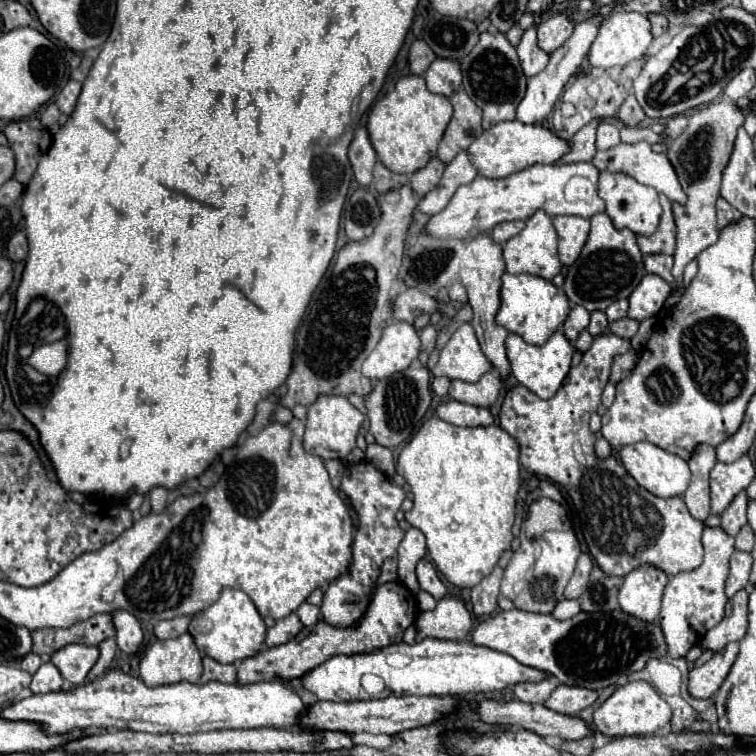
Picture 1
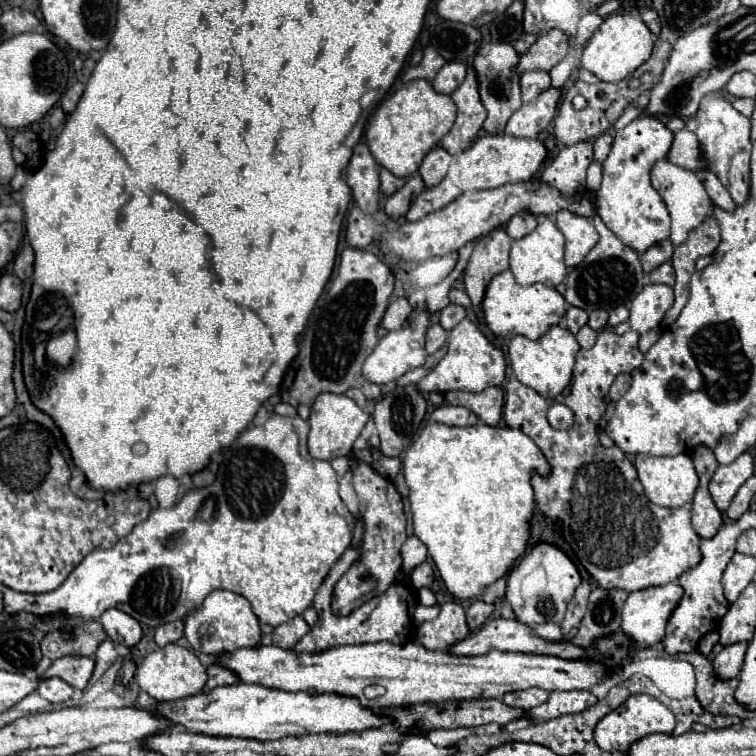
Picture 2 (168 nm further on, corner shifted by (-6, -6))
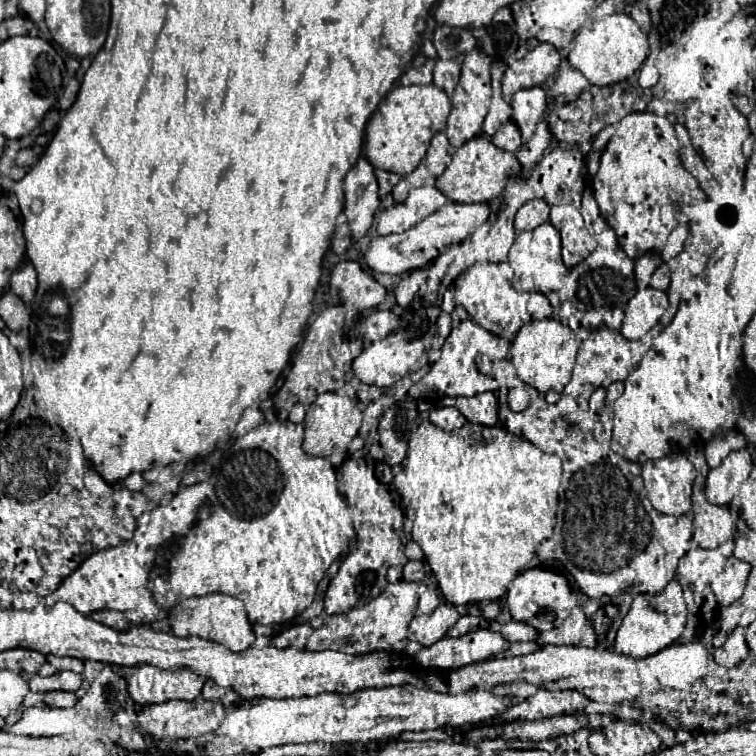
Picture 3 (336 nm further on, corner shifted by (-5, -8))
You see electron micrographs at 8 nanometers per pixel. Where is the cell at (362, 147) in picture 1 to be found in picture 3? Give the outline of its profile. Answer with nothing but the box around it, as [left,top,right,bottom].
[345,158,377,240]

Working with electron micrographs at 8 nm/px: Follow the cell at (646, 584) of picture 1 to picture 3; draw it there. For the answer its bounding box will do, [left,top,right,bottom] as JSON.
[615,580,687,658]

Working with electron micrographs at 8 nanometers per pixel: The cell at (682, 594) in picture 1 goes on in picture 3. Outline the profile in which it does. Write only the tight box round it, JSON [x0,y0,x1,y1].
[677,532,741,616]

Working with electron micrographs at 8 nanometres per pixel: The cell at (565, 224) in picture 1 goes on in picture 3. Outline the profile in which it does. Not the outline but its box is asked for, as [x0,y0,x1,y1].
[549,204,595,268]

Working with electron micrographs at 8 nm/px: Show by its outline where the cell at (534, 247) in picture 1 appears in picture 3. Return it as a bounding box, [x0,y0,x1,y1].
[507,222,567,294]

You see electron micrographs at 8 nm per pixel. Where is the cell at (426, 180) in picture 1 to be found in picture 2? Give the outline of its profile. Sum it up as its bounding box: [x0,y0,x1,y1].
[418,146,452,188]

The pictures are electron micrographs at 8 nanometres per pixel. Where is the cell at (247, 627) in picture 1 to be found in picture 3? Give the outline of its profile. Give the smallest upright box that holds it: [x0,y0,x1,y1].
[171,592,255,652]

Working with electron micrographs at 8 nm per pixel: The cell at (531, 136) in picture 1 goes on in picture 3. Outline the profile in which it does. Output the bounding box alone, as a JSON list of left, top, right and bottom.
[435,136,523,202]

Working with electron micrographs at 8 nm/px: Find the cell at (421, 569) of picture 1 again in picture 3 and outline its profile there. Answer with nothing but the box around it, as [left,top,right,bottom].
[403,560,425,584]

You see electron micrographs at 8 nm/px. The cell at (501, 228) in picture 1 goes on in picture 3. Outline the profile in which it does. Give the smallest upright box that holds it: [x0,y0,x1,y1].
[513,200,549,232]

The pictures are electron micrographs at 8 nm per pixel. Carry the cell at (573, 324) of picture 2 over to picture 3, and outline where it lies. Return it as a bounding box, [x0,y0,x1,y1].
[559,302,583,328]

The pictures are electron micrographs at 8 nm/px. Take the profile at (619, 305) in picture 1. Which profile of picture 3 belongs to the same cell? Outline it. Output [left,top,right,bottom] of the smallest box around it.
[603,308,623,332]

